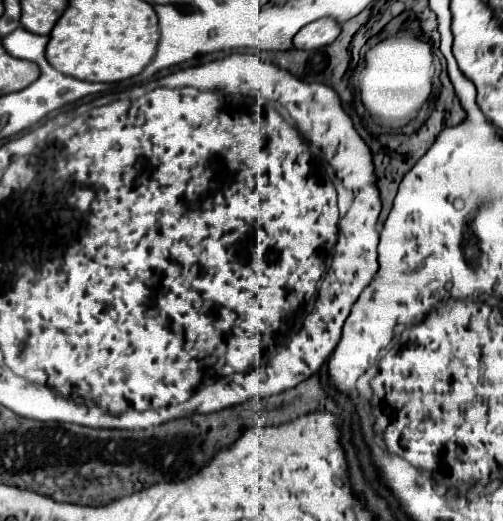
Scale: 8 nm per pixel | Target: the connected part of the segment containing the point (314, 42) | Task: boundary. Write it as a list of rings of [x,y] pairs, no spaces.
[[[320,18],[308,26],[304,26],[294,36],[294,46],[298,50],[318,50],[330,46],[340,34],[340,24],[334,18]]]

